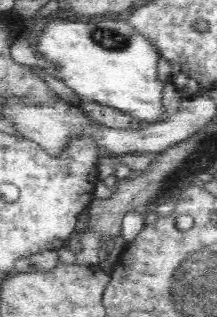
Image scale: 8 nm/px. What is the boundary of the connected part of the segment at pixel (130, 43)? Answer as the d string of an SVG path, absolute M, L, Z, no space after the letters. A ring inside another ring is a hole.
M52 17L50 19L50 22L44 20L35 28L32 44L39 55L59 65L55 78L63 81L82 99L124 111L127 115L138 118L142 124L164 120L163 90L170 84L171 76L165 82L158 80L159 53L151 39L135 29L126 18L99 19L99 22L79 22Z

